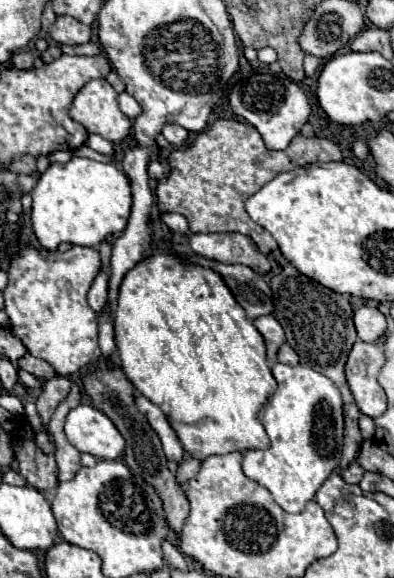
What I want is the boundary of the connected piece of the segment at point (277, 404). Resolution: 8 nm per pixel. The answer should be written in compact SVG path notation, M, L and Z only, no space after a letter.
M276 363L272 375L278 381L278 389L262 417L262 425L270 437L270 449L244 451L242 469L246 477L266 487L284 511L300 513L340 465L344 429L342 397L328 377L304 365Z

